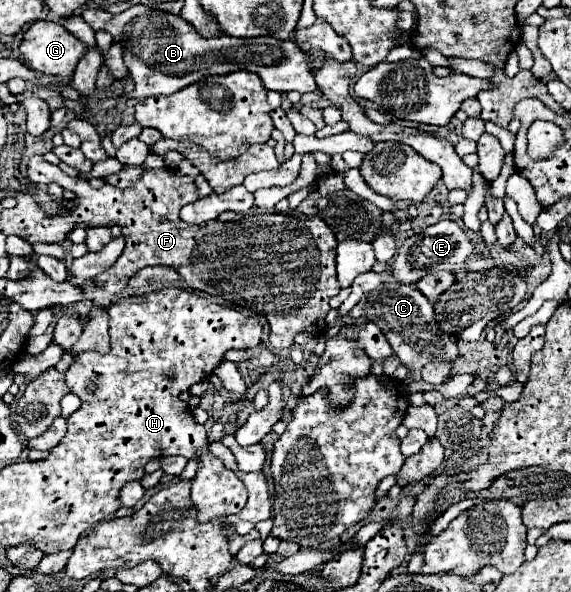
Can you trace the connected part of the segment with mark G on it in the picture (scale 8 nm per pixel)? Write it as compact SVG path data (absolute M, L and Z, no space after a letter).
M35 20L25 32L19 46L19 52L23 54L23 62L47 76L55 76L57 82L63 82L63 78L73 74L73 68L77 66L79 58L85 52L85 44L77 40L69 30L65 30L63 24L49 22L49 20Z

